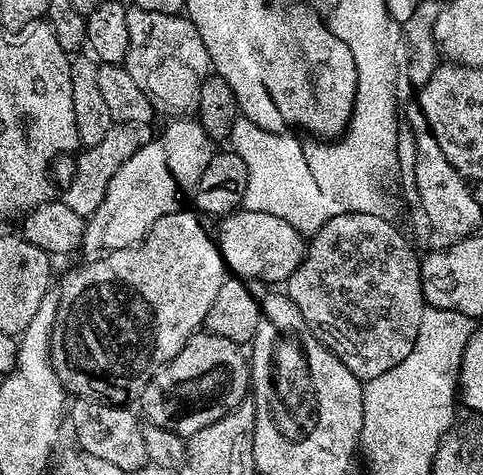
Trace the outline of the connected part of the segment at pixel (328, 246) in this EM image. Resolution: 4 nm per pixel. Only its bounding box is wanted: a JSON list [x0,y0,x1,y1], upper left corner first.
[284,213,424,383]

